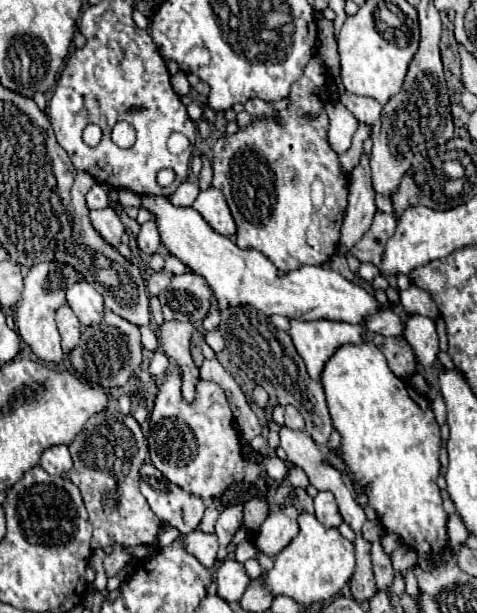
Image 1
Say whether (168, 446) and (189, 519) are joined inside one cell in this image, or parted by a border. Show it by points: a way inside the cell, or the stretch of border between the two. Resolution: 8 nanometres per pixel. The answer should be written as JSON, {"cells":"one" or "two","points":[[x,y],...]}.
{"cells":"two","points":[[149,461],[171,483],[185,490],[185,493],[193,494],[207,503]]}

